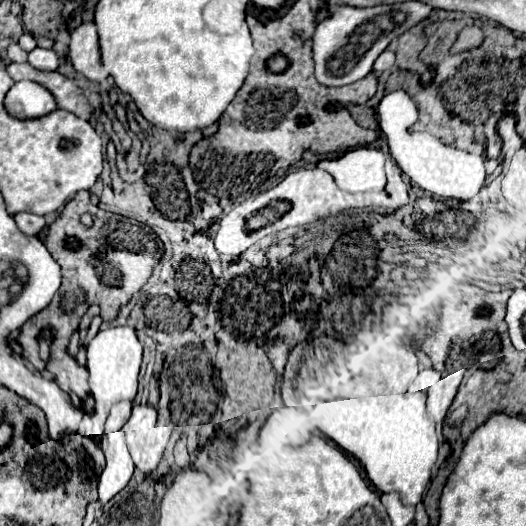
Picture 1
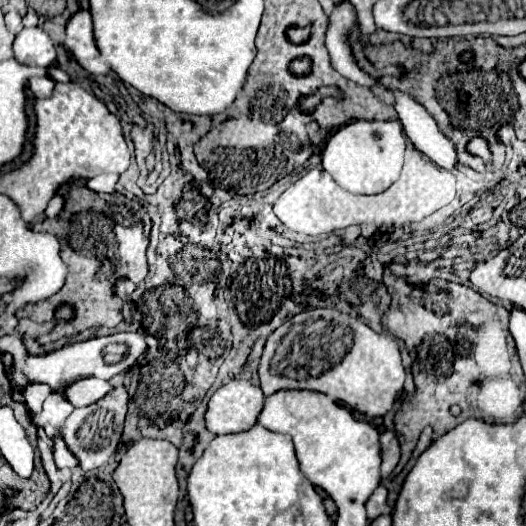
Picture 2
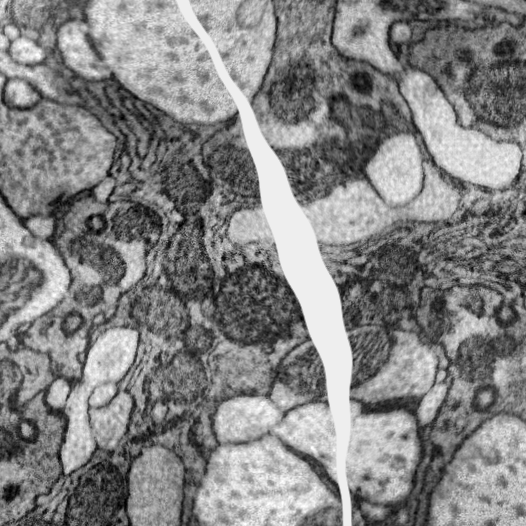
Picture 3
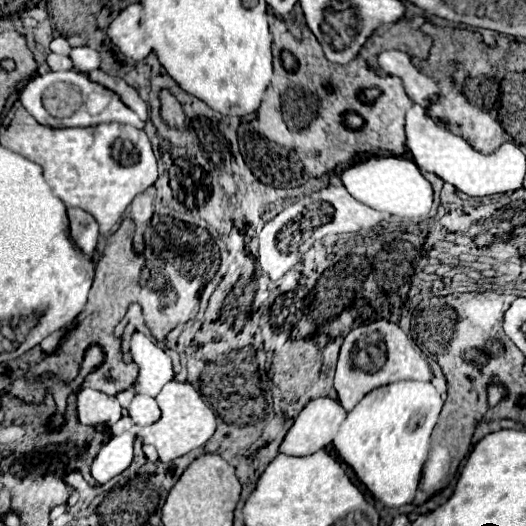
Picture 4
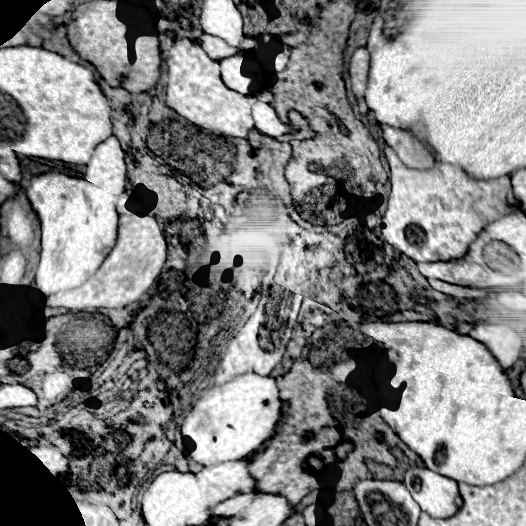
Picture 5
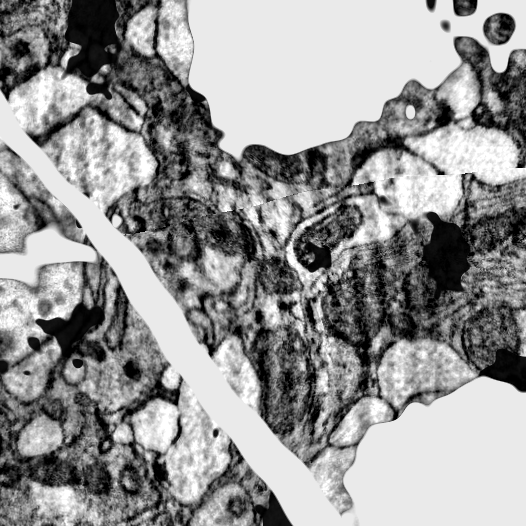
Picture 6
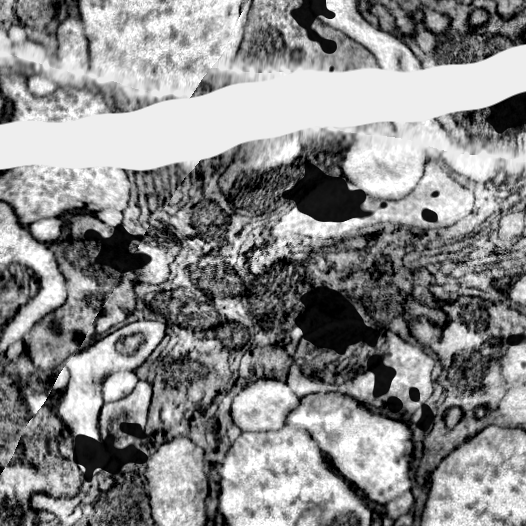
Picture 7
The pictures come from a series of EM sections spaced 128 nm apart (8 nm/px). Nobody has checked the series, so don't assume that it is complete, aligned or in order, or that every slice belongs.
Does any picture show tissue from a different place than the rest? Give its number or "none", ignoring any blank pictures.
none

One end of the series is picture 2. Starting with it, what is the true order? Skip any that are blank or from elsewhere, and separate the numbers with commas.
2, 7, 3, 1, 4, 5, 6

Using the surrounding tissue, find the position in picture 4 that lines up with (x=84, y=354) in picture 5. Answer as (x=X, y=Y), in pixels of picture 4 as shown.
(x=451, y=319)

